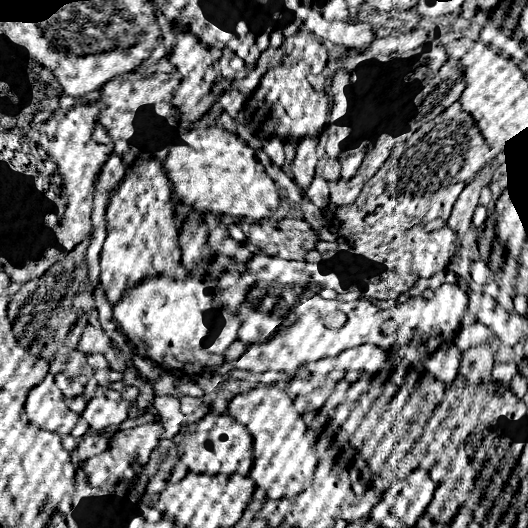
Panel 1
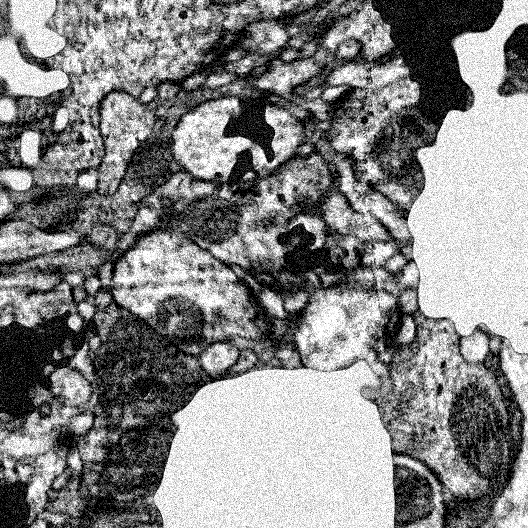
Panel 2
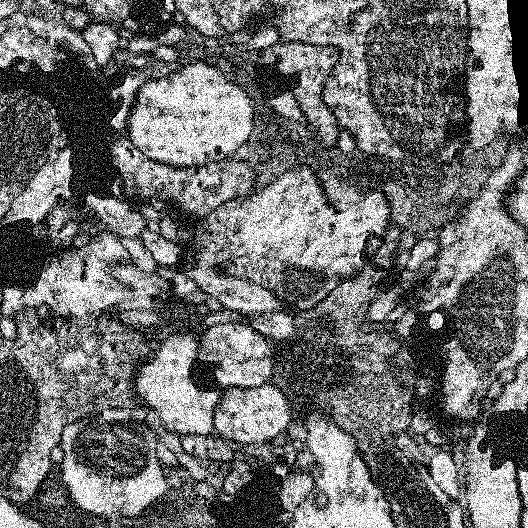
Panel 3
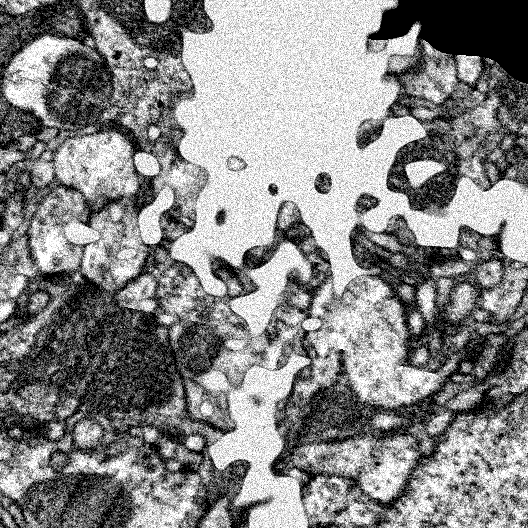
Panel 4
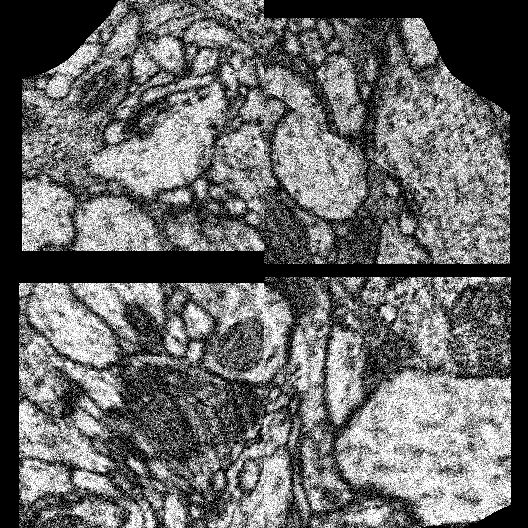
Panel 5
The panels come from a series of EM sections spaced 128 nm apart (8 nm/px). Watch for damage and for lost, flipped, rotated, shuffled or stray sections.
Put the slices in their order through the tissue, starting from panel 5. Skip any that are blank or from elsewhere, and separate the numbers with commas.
5, 2, 4, 3, 1

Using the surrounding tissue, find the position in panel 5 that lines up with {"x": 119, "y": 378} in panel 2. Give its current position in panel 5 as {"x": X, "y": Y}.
{"x": 232, "y": 433}

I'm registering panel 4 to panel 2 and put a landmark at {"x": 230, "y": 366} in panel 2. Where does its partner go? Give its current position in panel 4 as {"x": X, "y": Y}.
{"x": 135, "y": 278}

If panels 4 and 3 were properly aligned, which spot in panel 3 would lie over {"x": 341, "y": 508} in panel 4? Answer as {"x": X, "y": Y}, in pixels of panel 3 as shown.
{"x": 346, "y": 92}

